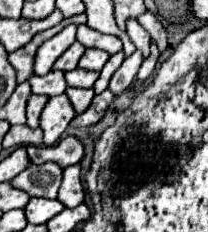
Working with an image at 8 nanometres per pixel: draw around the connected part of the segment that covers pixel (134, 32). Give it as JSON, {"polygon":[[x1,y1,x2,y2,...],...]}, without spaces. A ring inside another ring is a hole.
{"polygon":[[137,19,127,21,127,35,131,37,131,41,135,43,135,47,143,53,143,57,149,55,149,45,151,45,151,37,149,33,137,23]]}

